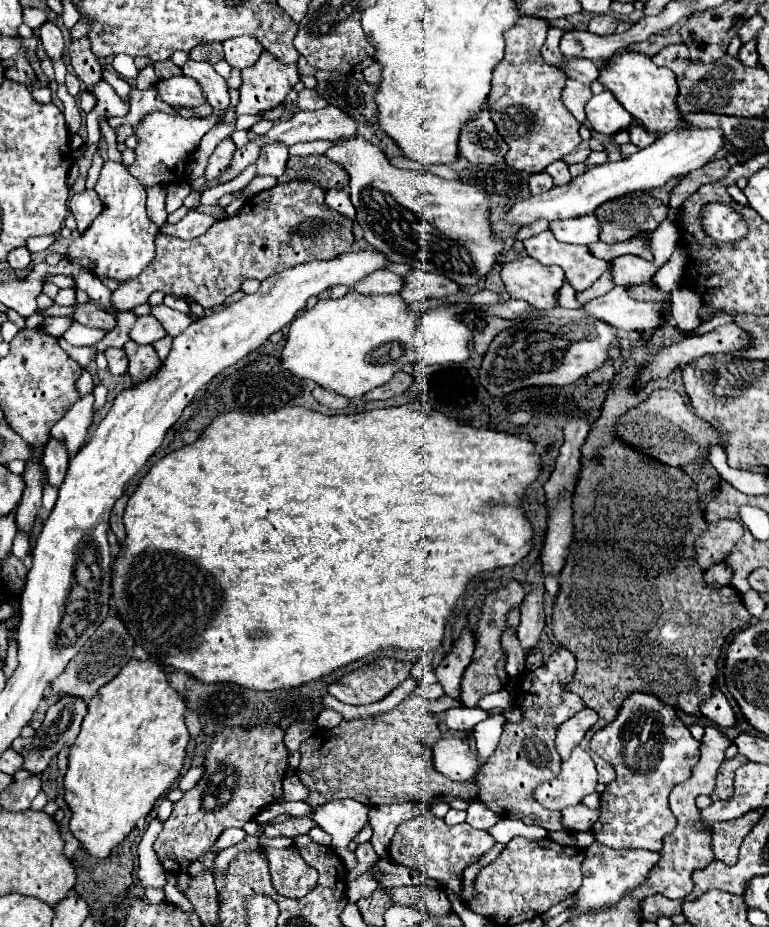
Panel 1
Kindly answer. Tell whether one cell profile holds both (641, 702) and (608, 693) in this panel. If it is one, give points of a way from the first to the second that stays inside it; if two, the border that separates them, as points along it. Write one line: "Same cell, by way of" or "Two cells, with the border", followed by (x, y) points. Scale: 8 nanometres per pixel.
Two cells, with the border (590, 745), (594, 733), (614, 721), (623, 702), (632, 693), (653, 693), (653, 696), (658, 697), (665, 704), (672, 705), (677, 711)

